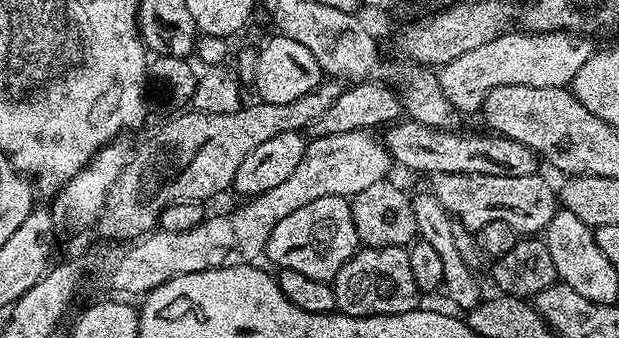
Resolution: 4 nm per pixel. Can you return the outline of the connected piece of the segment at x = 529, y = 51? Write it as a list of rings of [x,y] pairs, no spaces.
[[[564,30],[513,33],[503,33],[495,40],[491,40],[491,44],[482,44],[480,48],[474,48],[472,52],[451,60],[451,64],[440,67],[437,79],[458,115],[473,114],[476,110],[478,113],[484,107],[485,97],[495,88],[503,88],[507,84],[527,84],[527,88],[568,87],[573,81],[575,72],[579,72],[579,68],[583,68],[583,64],[587,64],[587,60],[595,52],[595,46],[589,43],[592,41],[588,37],[580,34],[567,34]]]

